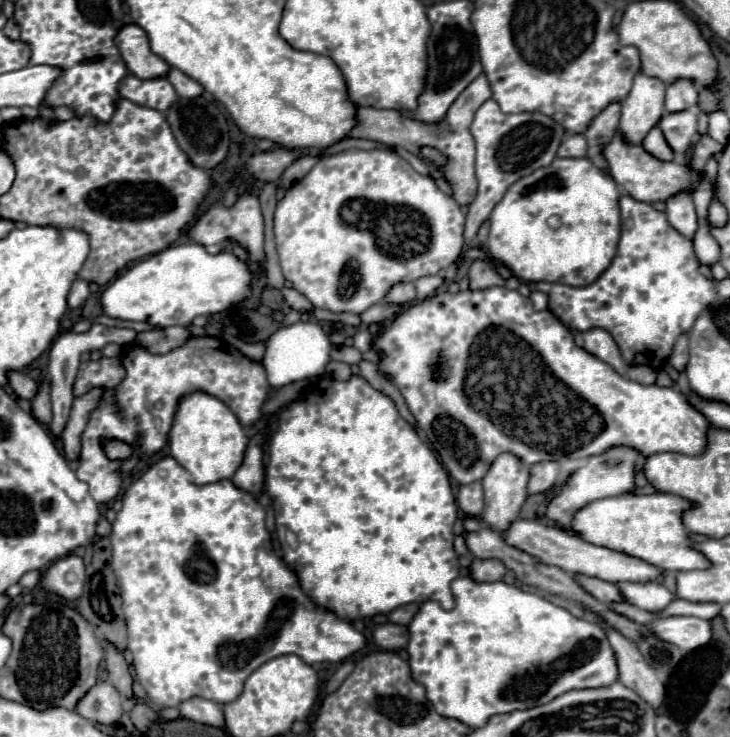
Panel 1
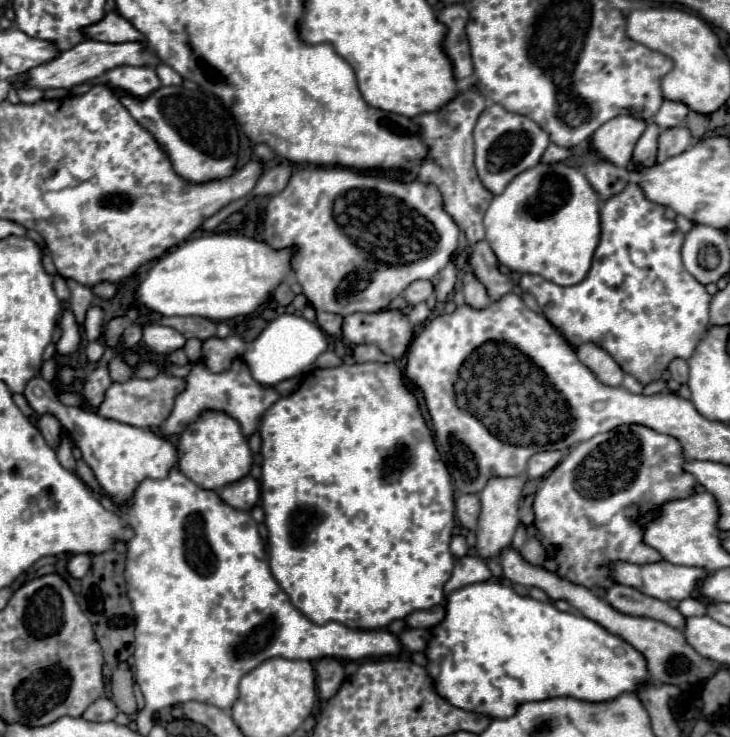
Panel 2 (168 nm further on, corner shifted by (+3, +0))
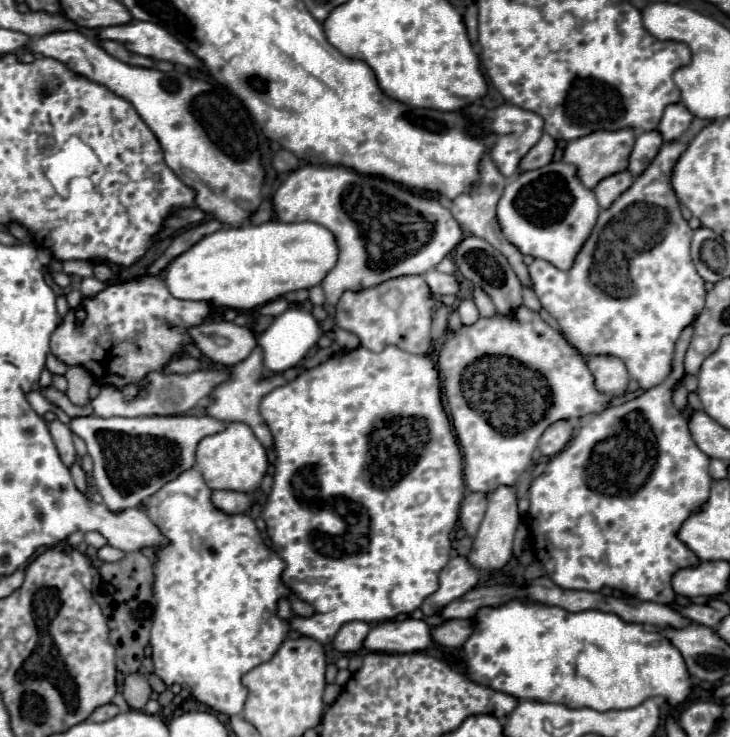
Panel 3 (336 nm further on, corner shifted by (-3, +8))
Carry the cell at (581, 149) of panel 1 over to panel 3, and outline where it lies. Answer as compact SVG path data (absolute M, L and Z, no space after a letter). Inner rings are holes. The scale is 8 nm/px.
M542 135L540 141L520 159L518 163L518 171L534 171L538 167L544 167L546 163L552 161L552 153L554 153L554 139L550 135Z

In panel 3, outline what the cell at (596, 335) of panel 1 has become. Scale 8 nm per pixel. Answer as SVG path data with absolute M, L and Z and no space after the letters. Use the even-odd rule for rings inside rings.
M610 355L600 357L588 357L586 359L588 369L594 375L594 387L596 391L612 397L624 397L626 387L630 381L630 375L626 371L626 365Z

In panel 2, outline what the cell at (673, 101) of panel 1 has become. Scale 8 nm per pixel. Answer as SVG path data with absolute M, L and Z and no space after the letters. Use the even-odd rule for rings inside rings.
M664 99L662 107L656 113L656 123L658 123L660 129L664 129L664 127L676 127L676 125L680 125L686 119L688 111L690 111L688 105L680 103L680 101Z

